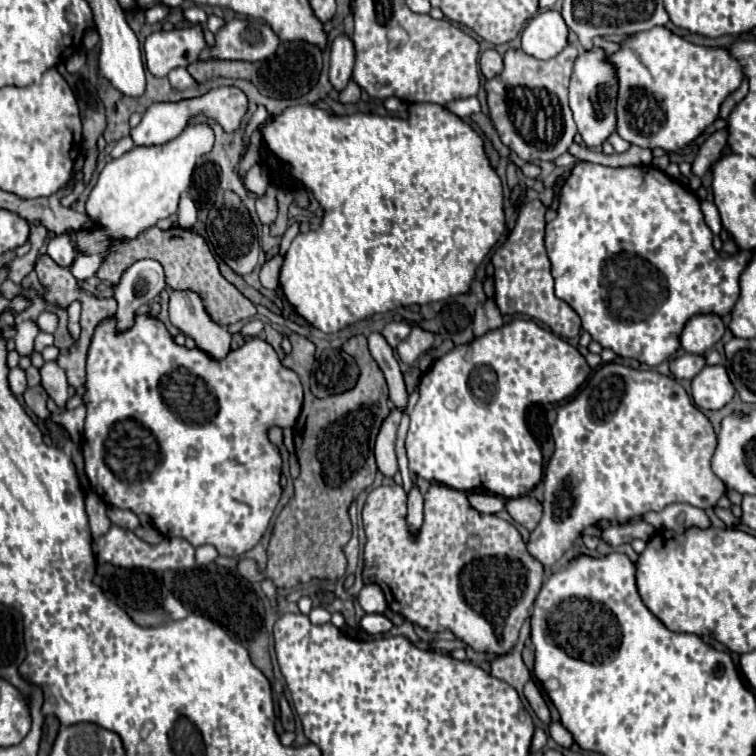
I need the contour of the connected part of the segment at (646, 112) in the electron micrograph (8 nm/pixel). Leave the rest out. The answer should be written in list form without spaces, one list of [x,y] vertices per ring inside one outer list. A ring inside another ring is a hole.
[[[652,28],[630,36],[618,52],[610,56],[610,62],[618,72],[618,134],[634,146],[640,148],[664,148],[674,152],[690,144],[706,126],[710,126],[720,110],[720,104],[728,94],[732,94],[742,82],[742,64],[734,60],[724,48],[704,48],[686,42],[674,32],[662,28]]]

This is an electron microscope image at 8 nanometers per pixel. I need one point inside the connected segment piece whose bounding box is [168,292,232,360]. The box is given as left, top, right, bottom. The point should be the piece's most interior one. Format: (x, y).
(187, 313)

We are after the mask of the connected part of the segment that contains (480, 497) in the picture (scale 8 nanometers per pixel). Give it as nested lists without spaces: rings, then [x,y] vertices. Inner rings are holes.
[[[468,494],[470,498],[470,504],[478,510],[478,512],[484,512],[484,514],[498,514],[506,508],[506,500],[496,496],[496,494]]]

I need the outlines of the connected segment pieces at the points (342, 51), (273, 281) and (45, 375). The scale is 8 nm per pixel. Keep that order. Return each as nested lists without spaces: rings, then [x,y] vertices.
[[[338,34],[330,44],[330,82],[334,90],[342,90],[352,78],[354,42],[348,34]]]
[[[274,256],[272,260],[268,260],[260,272],[260,280],[266,288],[278,288],[278,276],[280,276],[280,268],[282,268],[282,256]]]
[[[46,362],[40,374],[42,374],[42,386],[48,392],[48,396],[58,406],[64,406],[68,400],[68,382],[66,382],[64,370],[56,362]]]

